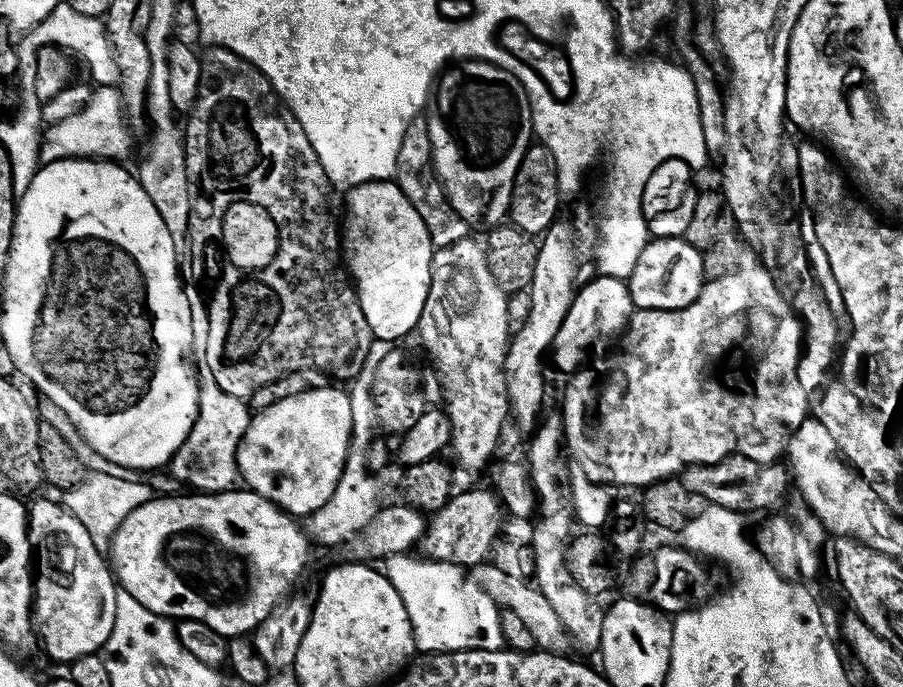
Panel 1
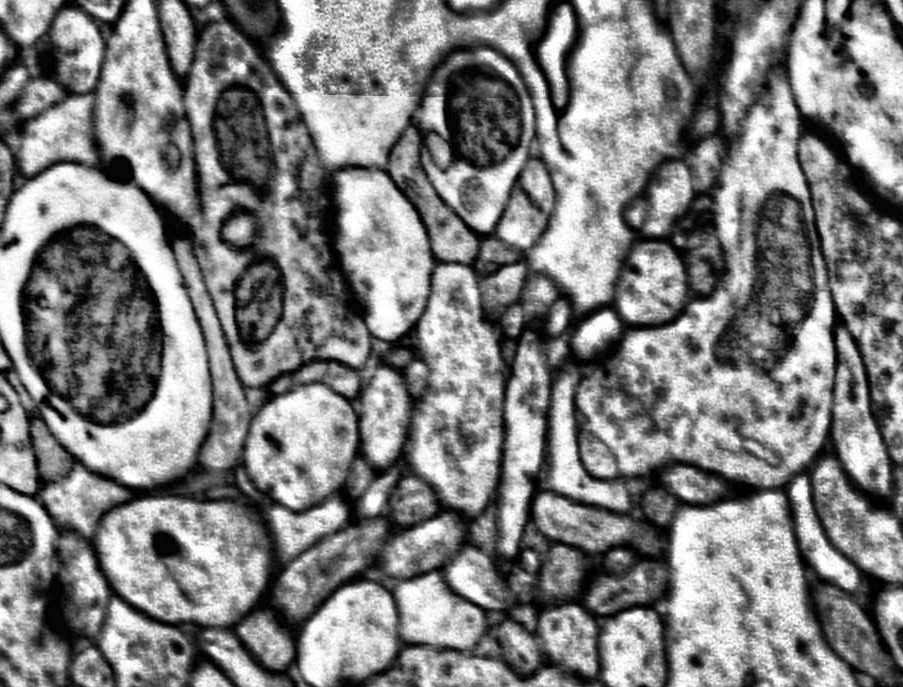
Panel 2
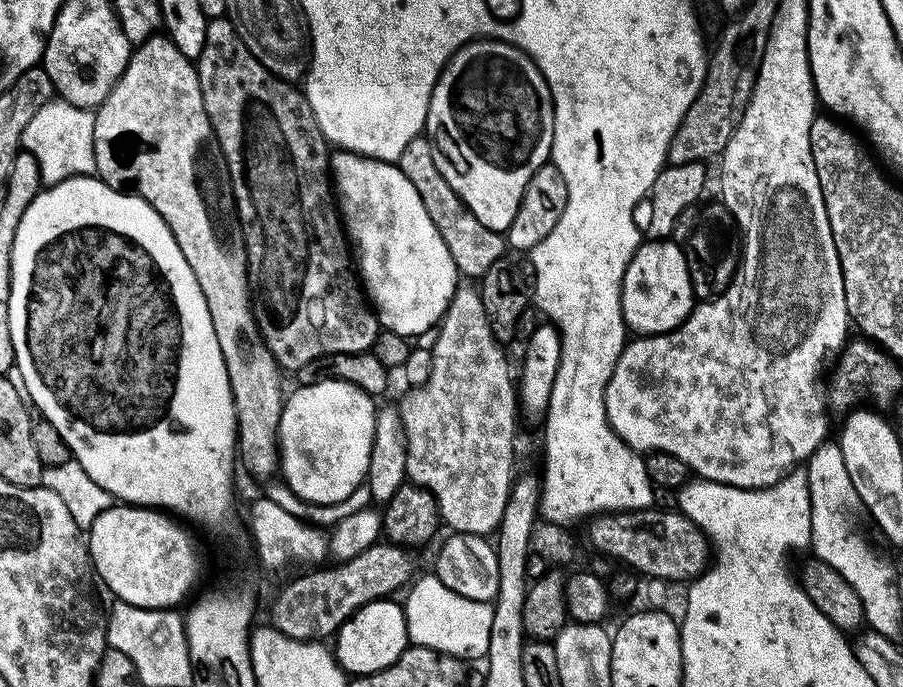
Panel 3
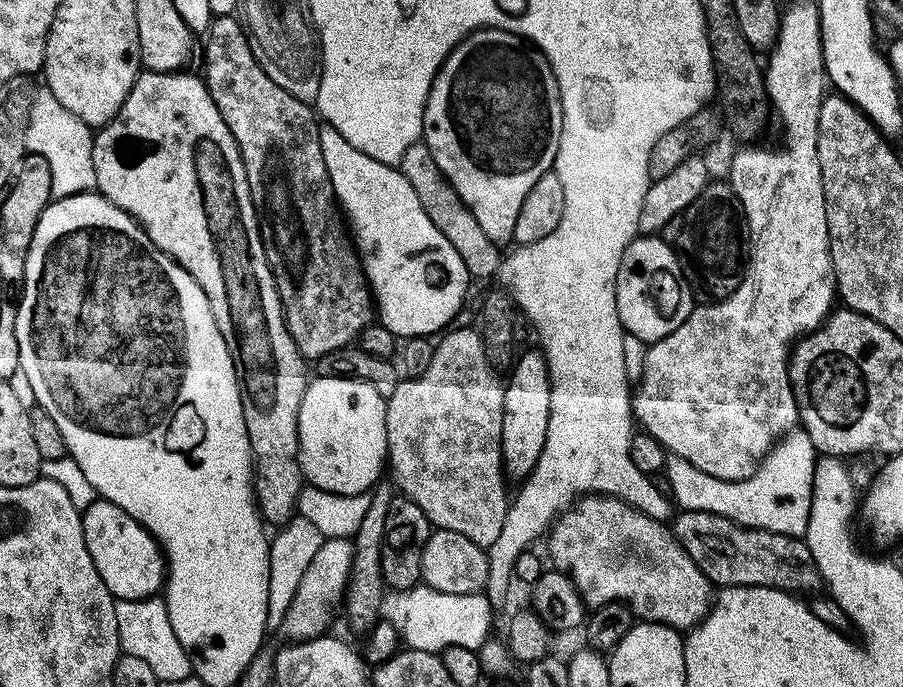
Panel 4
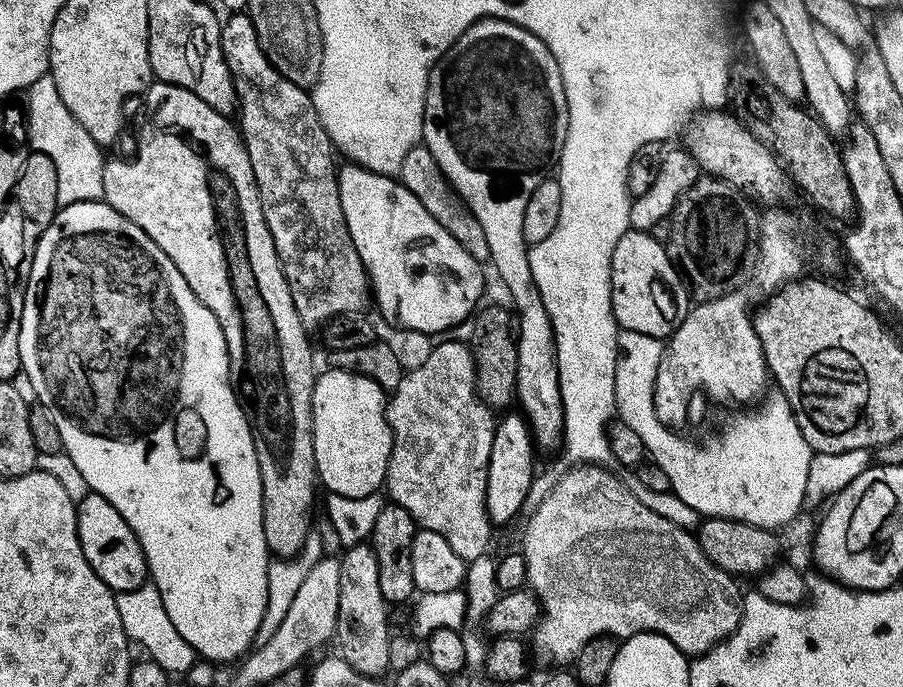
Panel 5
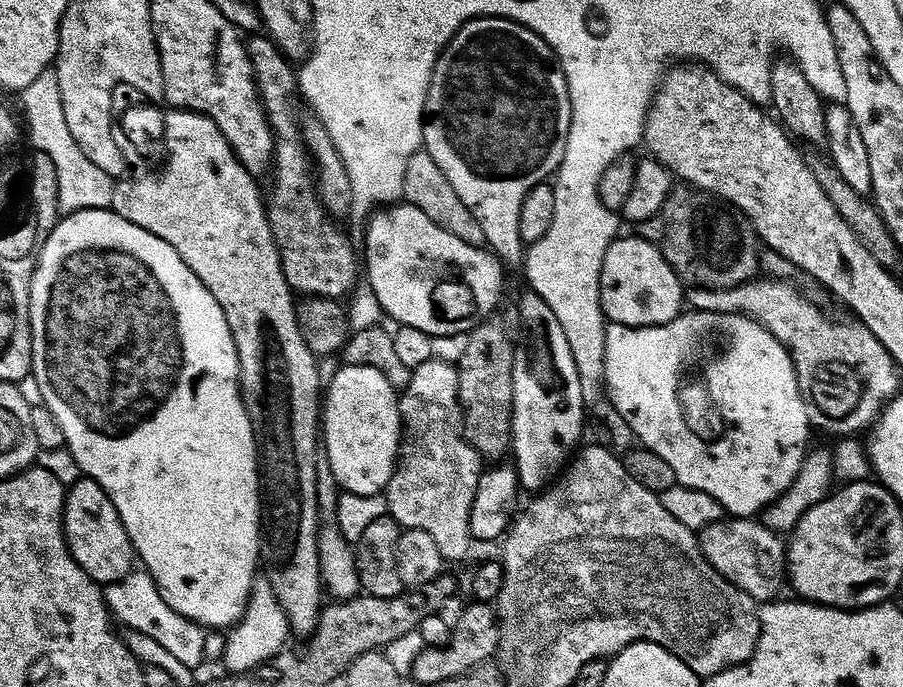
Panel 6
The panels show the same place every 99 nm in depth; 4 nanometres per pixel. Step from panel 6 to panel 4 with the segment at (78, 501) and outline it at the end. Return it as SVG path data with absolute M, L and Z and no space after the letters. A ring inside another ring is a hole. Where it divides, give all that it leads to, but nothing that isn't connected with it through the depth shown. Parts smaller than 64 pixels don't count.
M97 498L89 508L83 509L82 519L86 550L90 550L102 582L106 582L116 600L146 600L165 587L166 561L160 545L126 510Z

